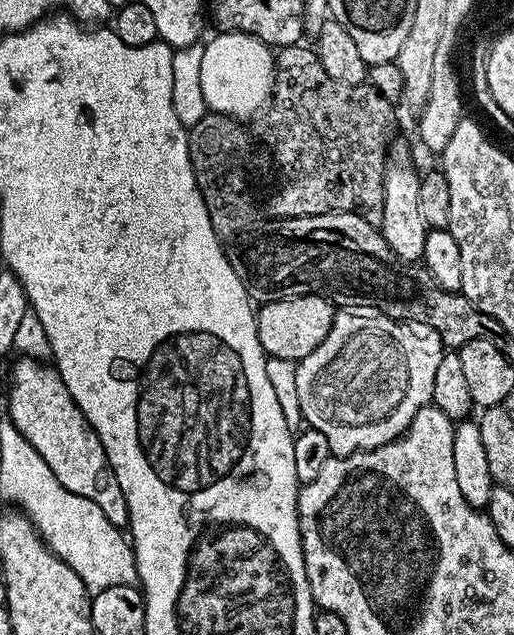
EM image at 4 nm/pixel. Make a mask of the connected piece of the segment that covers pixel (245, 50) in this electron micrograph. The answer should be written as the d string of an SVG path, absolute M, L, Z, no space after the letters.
M218 32L215 35L210 43L203 45L200 65L206 109L235 120L250 118L269 103L274 93L275 51L250 34Z

